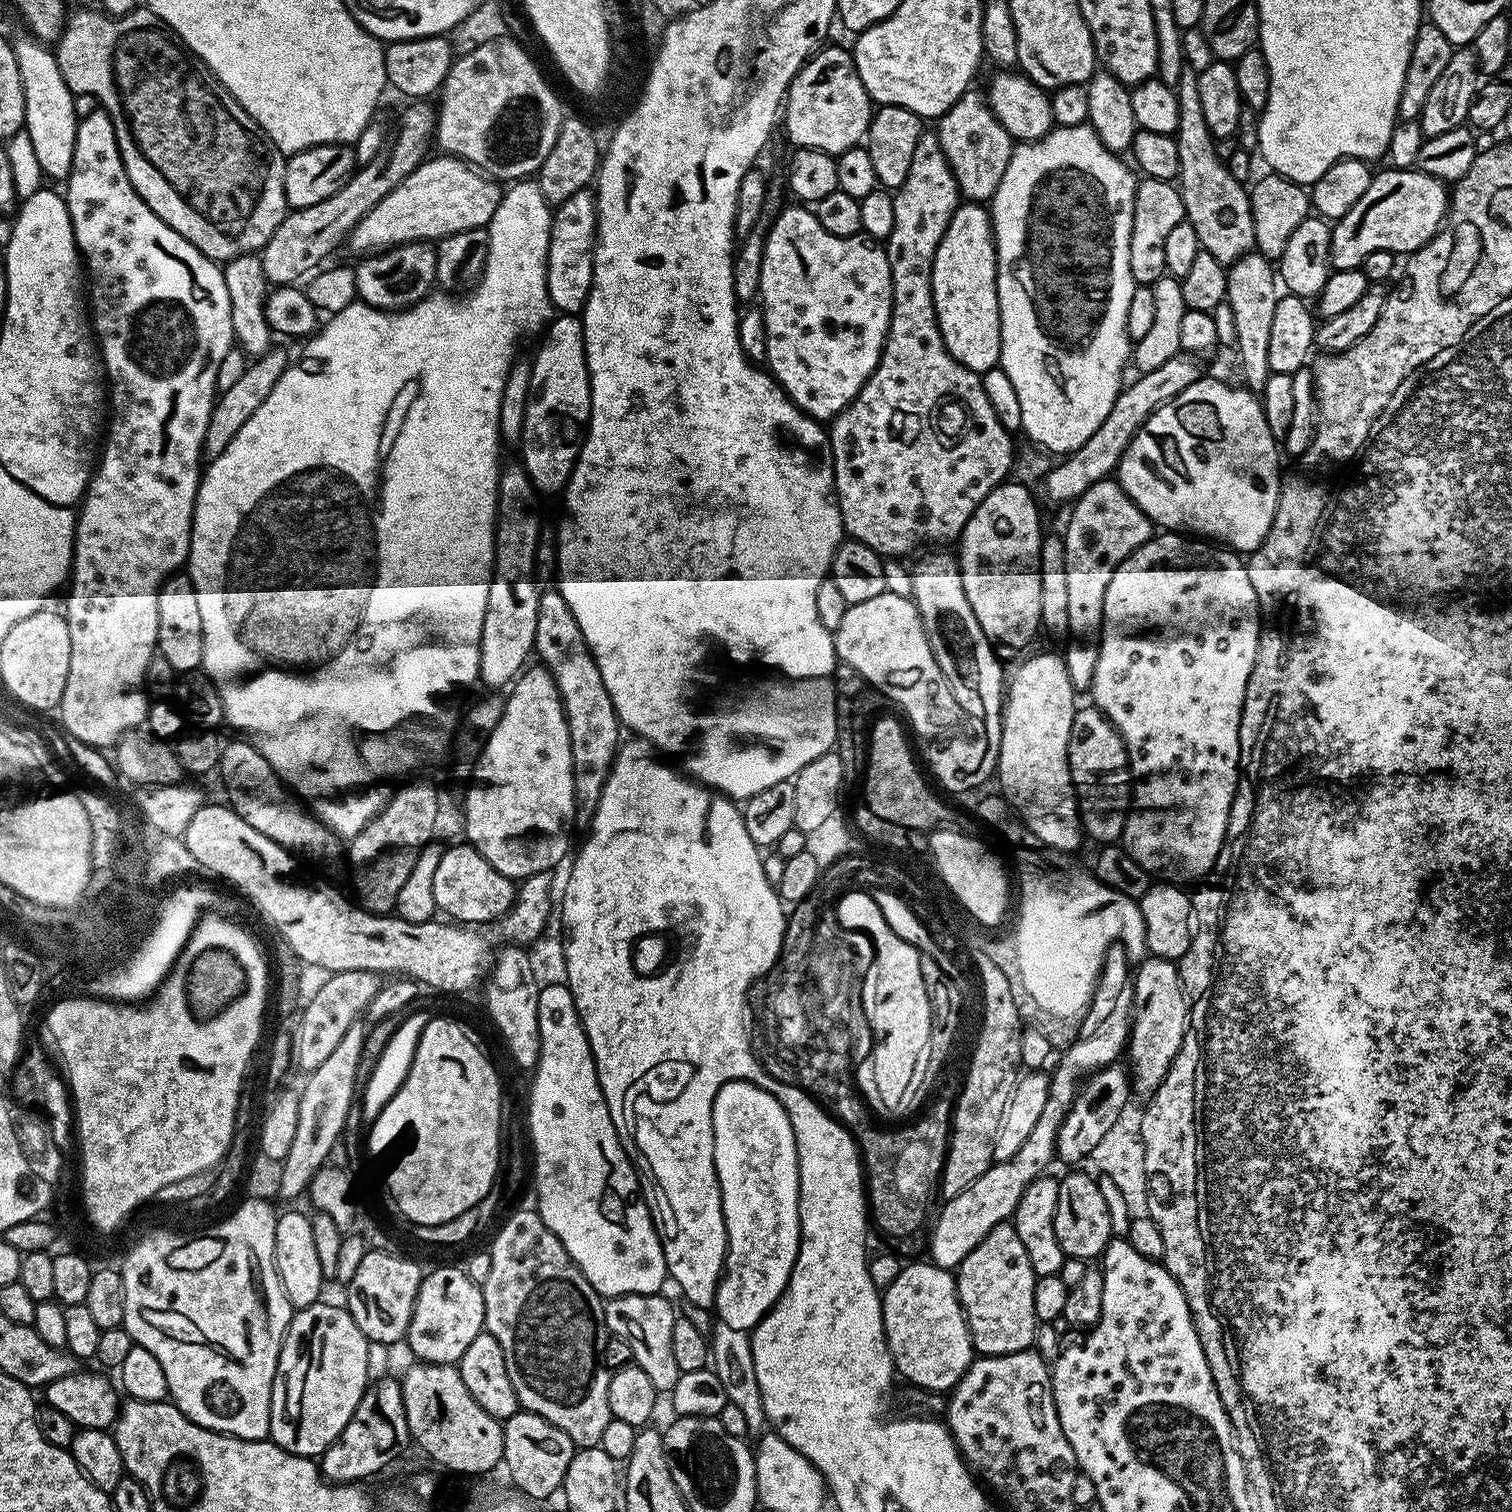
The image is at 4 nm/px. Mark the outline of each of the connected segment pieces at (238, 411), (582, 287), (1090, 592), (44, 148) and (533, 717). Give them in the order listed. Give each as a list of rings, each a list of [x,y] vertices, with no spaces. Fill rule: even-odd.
[[[269,347],[268,351],[255,357],[242,374],[242,378],[238,378],[238,382],[234,382],[234,386],[230,386],[230,390],[219,393],[218,399],[213,403],[210,422],[206,426],[204,435],[203,455],[209,461],[217,460],[226,450],[226,446],[230,446],[230,442],[234,442],[238,430],[242,430],[242,426],[246,426],[246,422],[250,422],[254,410],[258,410],[258,406],[262,406],[262,402],[266,402],[266,398],[270,398],[270,390],[274,390],[278,378],[282,378],[282,374],[287,370],[290,363],[288,352],[284,348],[276,347]]]
[[[591,187],[578,190],[578,194],[566,198],[566,202],[555,205],[548,243],[546,286],[557,313],[583,313],[594,278],[596,226],[596,194]]]
[[[1115,479],[1099,480],[1090,490],[1083,492],[1075,501],[1072,517],[1068,520],[1068,529],[1062,532],[1064,549],[1066,550],[1066,606],[1070,610],[1070,630],[1066,637],[1068,649],[1062,652],[1064,665],[1070,674],[1072,687],[1077,690],[1088,690],[1092,687],[1094,665],[1098,662],[1100,649],[1100,631],[1102,630],[1102,602],[1106,598],[1106,586],[1110,586],[1110,578],[1114,570],[1138,546],[1152,539],[1154,525],[1148,516],[1120,488]]]
[[[31,34],[12,36],[10,43],[14,50],[14,58],[18,62],[18,74],[22,78],[22,94],[24,95],[24,127],[30,142],[34,146],[34,158],[38,158],[38,166],[45,177],[52,180],[67,181],[70,175],[70,162],[74,162],[74,142],[76,141],[76,125],[74,114],[74,88],[62,78],[62,70],[58,70],[57,53],[45,43]]]
[[[542,666],[532,667],[525,667],[524,671],[516,677],[511,685],[504,702],[502,718],[498,722],[498,726],[494,726],[494,730],[484,747],[483,754],[476,761],[475,782],[467,785],[467,788],[469,787],[468,797],[464,800],[464,832],[468,835],[465,836],[467,843],[471,844],[473,848],[477,848],[482,854],[482,858],[486,858],[486,862],[490,862],[490,866],[494,866],[494,870],[498,870],[504,876],[512,877],[513,881],[516,882],[523,881],[525,878],[539,872],[552,872],[555,869],[555,864],[568,852],[568,831],[574,828],[576,818],[574,773],[572,772],[572,759],[570,758],[570,730],[566,726],[566,714],[562,706],[562,698],[558,694],[558,686],[550,673]]]

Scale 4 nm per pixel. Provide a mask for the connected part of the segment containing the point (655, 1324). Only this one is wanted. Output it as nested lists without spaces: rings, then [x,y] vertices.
[[[630,1294],[611,1297],[604,1305],[604,1313],[609,1333],[615,1339],[617,1336],[628,1347],[628,1352],[632,1355],[629,1357],[642,1370],[646,1370],[646,1375],[650,1382],[654,1382],[657,1393],[671,1393],[674,1382],[678,1382],[680,1377],[678,1362],[674,1362],[674,1349],[670,1347],[670,1338],[678,1315],[677,1309],[672,1309],[671,1302],[664,1294]]]

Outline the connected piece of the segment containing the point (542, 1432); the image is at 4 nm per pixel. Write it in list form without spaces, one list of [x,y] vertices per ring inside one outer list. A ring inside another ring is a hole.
[[[523,1410],[515,1412],[508,1420],[503,1421],[504,1425],[504,1459],[503,1467],[508,1467],[508,1476],[513,1480],[515,1487],[525,1497],[533,1501],[544,1500],[561,1491],[566,1478],[566,1470],[570,1470],[572,1455],[577,1452],[577,1447],[571,1438],[562,1434],[558,1426],[546,1422],[533,1412]]]

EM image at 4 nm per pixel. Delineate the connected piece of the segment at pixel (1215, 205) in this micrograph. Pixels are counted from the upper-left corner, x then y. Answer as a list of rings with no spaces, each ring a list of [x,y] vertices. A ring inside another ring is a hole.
[[[1184,70],[1178,85],[1178,126],[1174,133],[1180,163],[1178,187],[1185,217],[1190,226],[1194,226],[1201,249],[1214,254],[1214,258],[1225,266],[1231,266],[1247,252],[1253,251],[1256,243],[1252,202],[1249,189],[1236,180],[1234,174],[1230,174],[1227,163],[1218,158],[1216,140],[1202,114],[1196,78],[1197,73]]]

